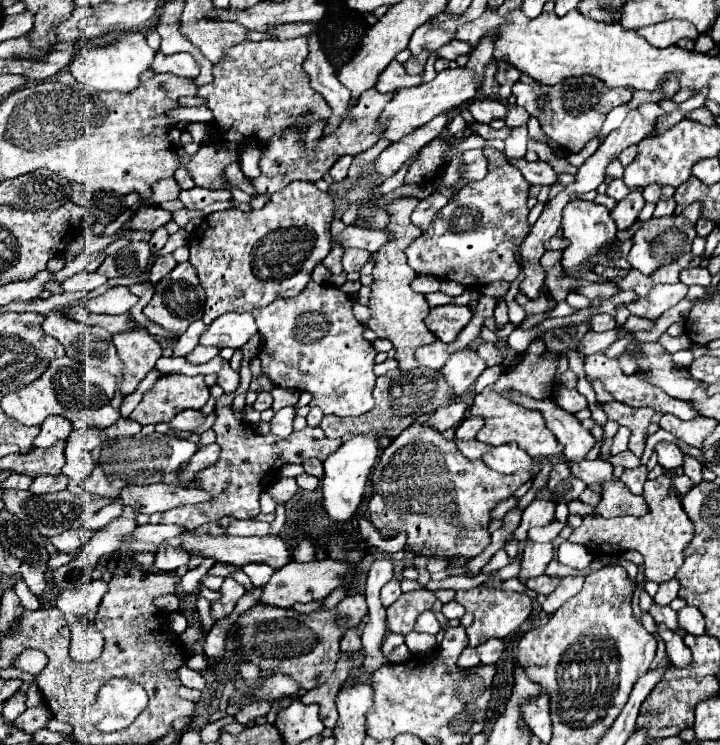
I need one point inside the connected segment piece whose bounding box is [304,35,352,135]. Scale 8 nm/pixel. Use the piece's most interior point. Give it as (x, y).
(322, 78)

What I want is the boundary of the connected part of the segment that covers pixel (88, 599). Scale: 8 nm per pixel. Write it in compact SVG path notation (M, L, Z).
M94 579L94 581L88 581L86 585L82 587L76 587L76 589L68 589L68 591L62 591L54 605L66 615L66 621L70 625L70 631L72 631L72 641L70 641L70 655L74 661L96 661L100 655L102 655L102 649L104 649L104 637L94 629L94 617L96 617L96 611L98 611L98 605L104 597L108 589L108 583L104 583L102 579Z

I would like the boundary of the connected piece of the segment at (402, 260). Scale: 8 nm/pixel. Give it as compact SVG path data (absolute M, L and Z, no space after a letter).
M402 197L402 199L392 201L390 205L382 205L390 213L390 223L388 223L386 231L392 231L394 239L390 243L386 243L376 253L376 265L374 265L374 273L372 273L374 275L374 283L372 283L370 303L368 303L368 307L372 309L372 317L368 321L368 327L380 339L392 341L394 351L396 351L396 361L398 361L402 371L416 369L418 367L418 361L414 357L416 349L436 341L436 337L424 325L424 317L428 315L430 305L426 303L424 295L414 293L410 289L410 283L416 279L416 271L408 265L406 255L404 255L406 247L410 243L414 243L422 235L422 231L410 223L410 215L412 215L416 205L418 205L416 197Z

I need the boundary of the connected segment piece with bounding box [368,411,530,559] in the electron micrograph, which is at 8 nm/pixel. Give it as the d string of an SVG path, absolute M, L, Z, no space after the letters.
M434 411L428 415L416 417L416 421L404 429L392 445L388 445L380 459L376 461L376 485L374 493L368 501L368 513L372 525L386 537L390 531L404 531L408 535L408 545L416 555L426 557L476 557L484 551L484 547L490 543L488 523L490 523L490 509L498 505L502 499L514 495L514 491L530 479L528 471L518 471L512 475L500 475L498 471L492 471L484 461L470 461L466 459L454 441L444 439L440 431L426 425Z

